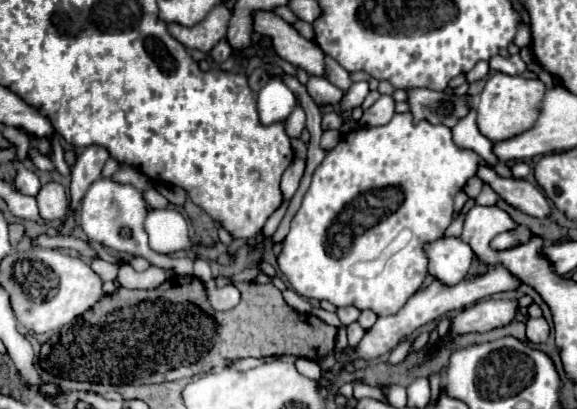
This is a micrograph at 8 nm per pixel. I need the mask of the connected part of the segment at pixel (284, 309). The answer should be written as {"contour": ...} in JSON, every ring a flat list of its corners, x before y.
{"contour":[[172,276,170,280,166,280,162,286,154,288,154,290,126,290,126,288,118,288,114,294,104,296,92,310,84,312,82,316,78,316,74,320,74,324,68,324,68,328,64,330,64,334,54,340,54,336,44,342,42,350,40,350,40,366,60,378,70,378,70,380,88,380,88,382,102,382,102,384,152,384,152,382,168,382,168,380,180,380,180,378,190,378,202,372,210,372,214,368,230,368,236,360,254,356,254,358,262,358,262,356,302,356,302,358,310,358,320,362,322,358,326,358,326,354,334,352,334,342,336,342,336,334,338,328,322,322,320,318,312,316,312,314,298,314,296,310,290,310,290,306,284,302,282,292,274,286,274,284,254,284,254,282,236,282,242,298,238,302,238,306,218,312,212,308,210,300,208,300,208,292,206,286,200,278,196,276]]}

